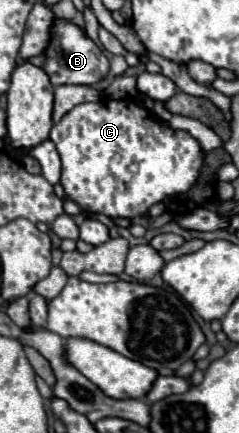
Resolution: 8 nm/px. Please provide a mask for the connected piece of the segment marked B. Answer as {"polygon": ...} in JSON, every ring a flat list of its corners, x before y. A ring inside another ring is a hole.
{"polygon":[[54,19,50,29,50,41,48,41,48,47,44,49,44,57,46,61,42,69,50,75,54,87,56,85,96,85,110,71,110,63,106,55,84,33,84,29,72,23,70,19]]}

